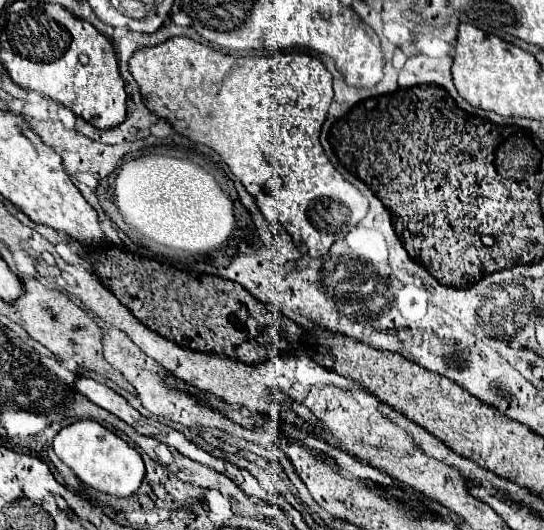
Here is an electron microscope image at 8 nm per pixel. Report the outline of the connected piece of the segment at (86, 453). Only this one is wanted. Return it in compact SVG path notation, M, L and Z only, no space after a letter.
M78 420L62 428L54 438L54 452L84 484L106 494L130 496L140 488L144 478L140 452L94 420Z

